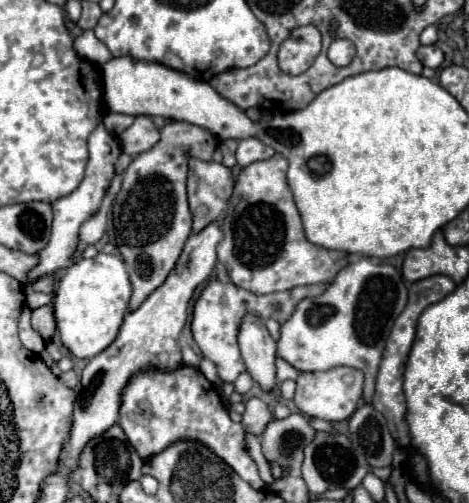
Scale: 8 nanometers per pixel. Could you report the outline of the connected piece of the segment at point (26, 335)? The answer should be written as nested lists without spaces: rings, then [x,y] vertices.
[[[26,308],[24,312],[22,312],[22,316],[20,316],[20,340],[22,340],[22,344],[30,350],[30,352],[34,352],[34,354],[40,354],[44,348],[46,348],[46,340],[30,326],[30,308]]]

